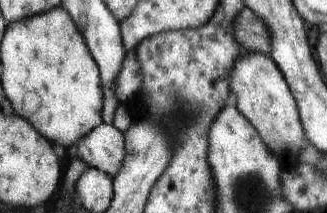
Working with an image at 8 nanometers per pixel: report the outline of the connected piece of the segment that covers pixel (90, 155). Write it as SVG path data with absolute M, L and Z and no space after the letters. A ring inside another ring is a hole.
M101 123L77 144L75 155L89 167L97 166L99 170L115 176L121 160L125 158L124 135L113 125Z

